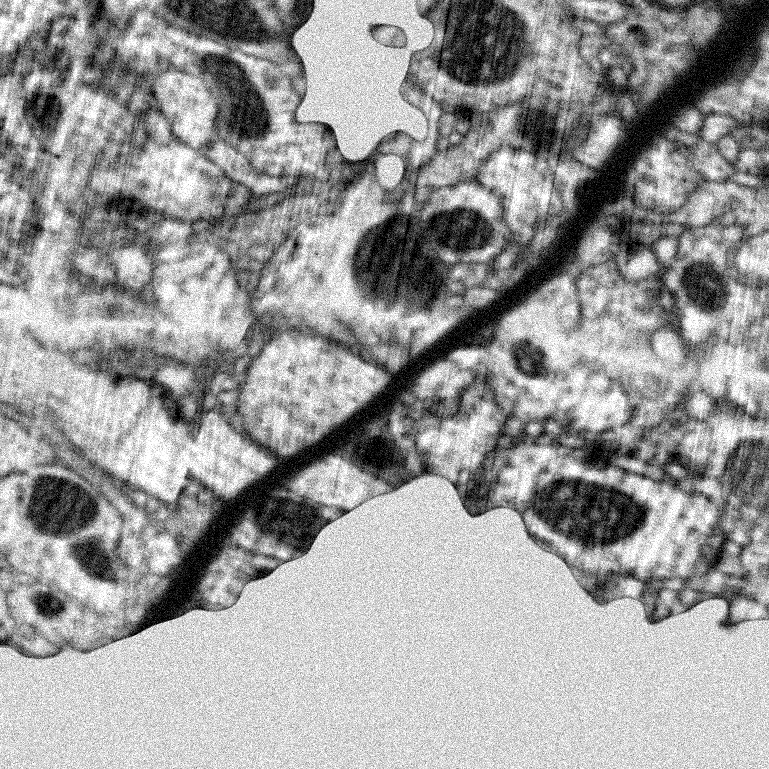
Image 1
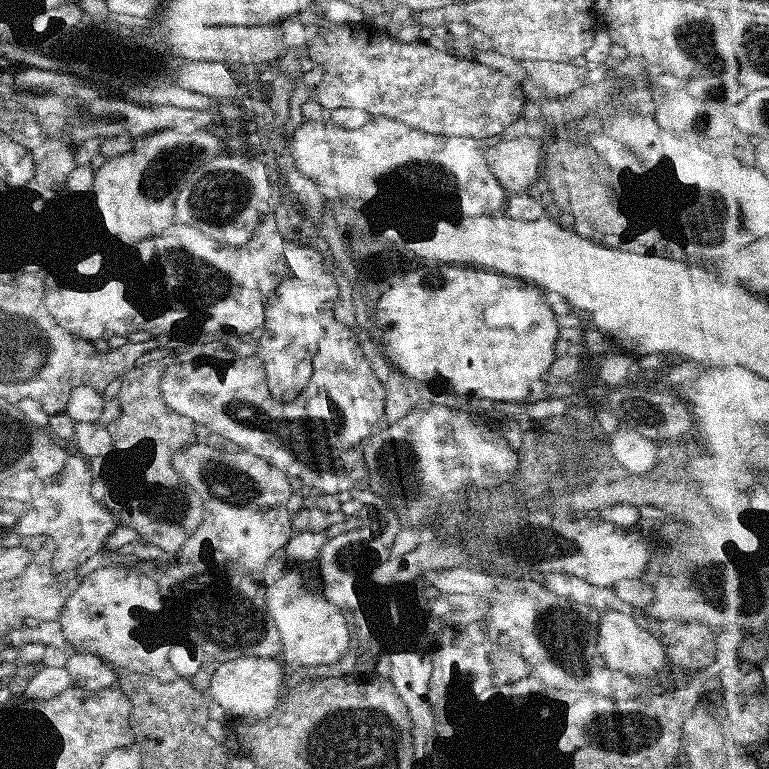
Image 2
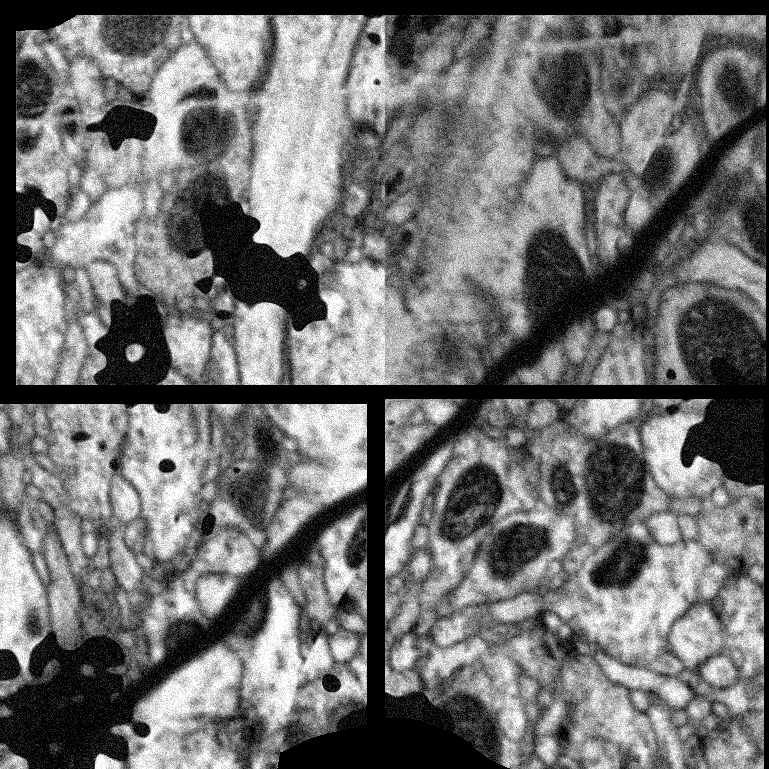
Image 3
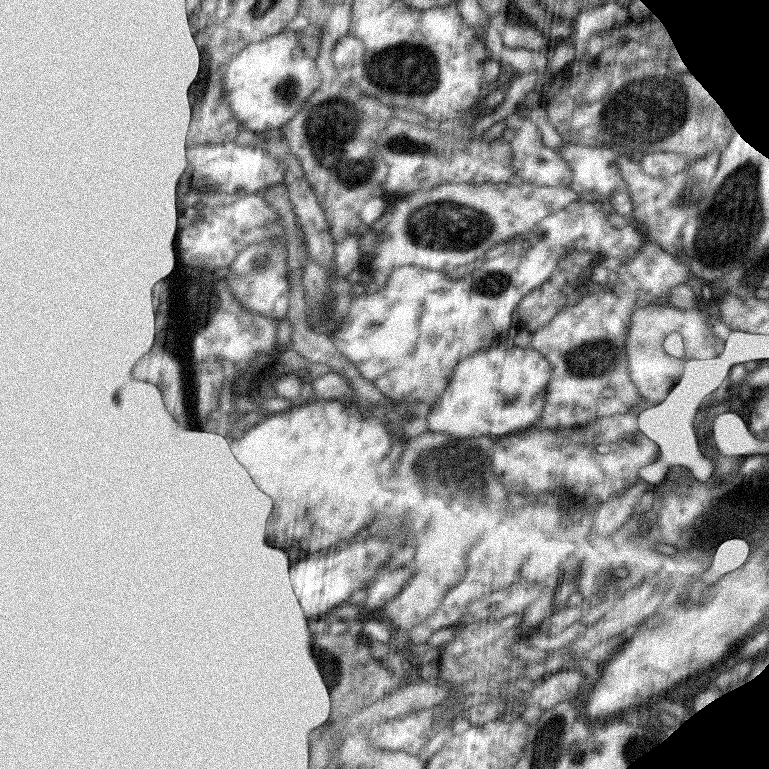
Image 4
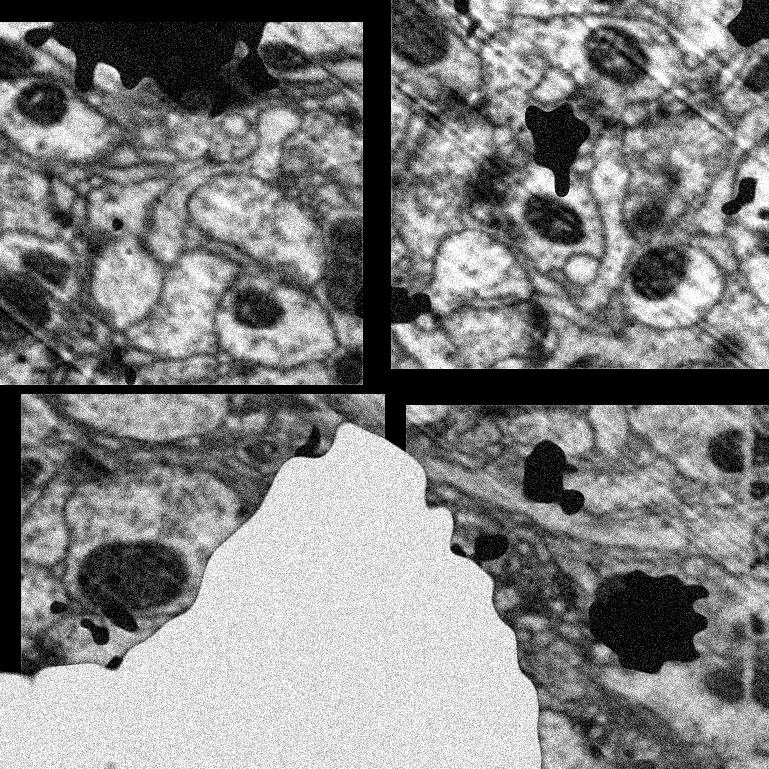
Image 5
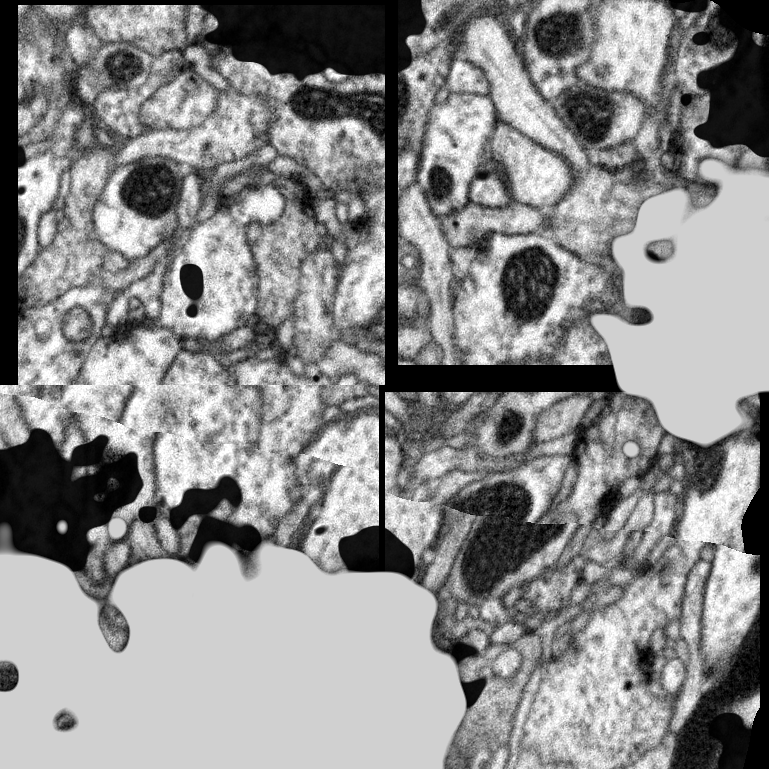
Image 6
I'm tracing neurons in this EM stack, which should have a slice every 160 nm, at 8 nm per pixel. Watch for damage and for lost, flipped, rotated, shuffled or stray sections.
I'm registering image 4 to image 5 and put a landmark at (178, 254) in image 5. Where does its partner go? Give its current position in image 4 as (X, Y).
(622, 388)

